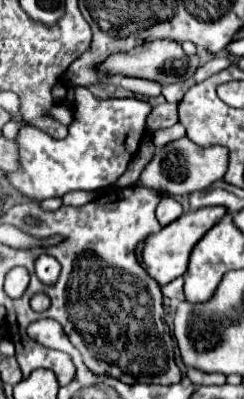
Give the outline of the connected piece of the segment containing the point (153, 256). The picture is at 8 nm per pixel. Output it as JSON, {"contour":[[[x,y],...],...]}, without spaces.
{"contour":[[[203,207],[203,209],[197,209],[197,211],[183,213],[177,221],[163,227],[159,233],[147,237],[147,241],[139,243],[137,255],[139,255],[141,265],[161,285],[181,277],[187,271],[187,261],[189,261],[193,245],[197,245],[199,237],[203,237],[203,233],[207,233],[207,229],[211,229],[211,225],[215,225],[215,221],[219,221],[225,215],[227,215],[227,209],[223,209],[223,207]]]}

